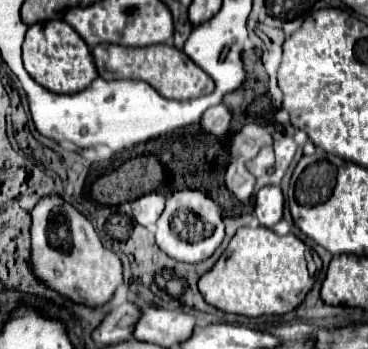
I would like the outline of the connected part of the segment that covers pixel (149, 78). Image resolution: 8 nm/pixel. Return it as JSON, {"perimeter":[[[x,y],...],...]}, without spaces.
{"perimeter":[[[98,44],[92,50],[98,74],[104,80],[120,80],[120,78],[138,78],[148,82],[160,96],[172,100],[190,100],[204,96],[214,90],[214,80],[192,62],[182,50],[168,44],[154,44],[144,48],[126,48],[118,44]]]}

